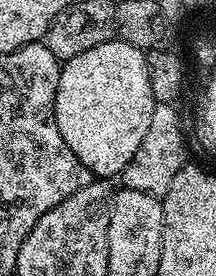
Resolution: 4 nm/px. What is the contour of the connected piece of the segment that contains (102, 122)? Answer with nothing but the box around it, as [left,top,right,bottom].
[55,40,156,179]

